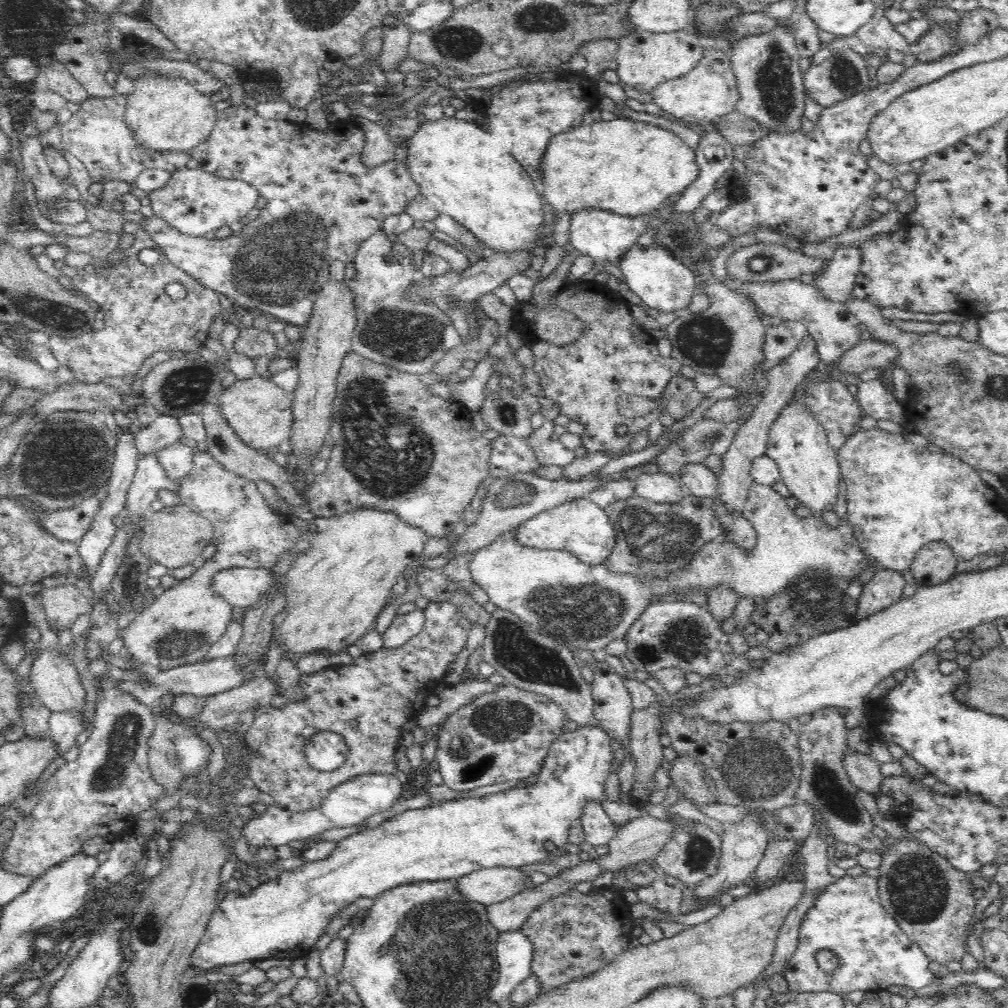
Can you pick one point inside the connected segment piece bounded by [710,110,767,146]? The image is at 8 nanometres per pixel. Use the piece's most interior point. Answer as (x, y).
(737, 129)

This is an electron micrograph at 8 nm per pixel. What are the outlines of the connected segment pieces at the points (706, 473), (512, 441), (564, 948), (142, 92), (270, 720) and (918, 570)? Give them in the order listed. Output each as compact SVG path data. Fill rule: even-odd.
M701 462L688 464L680 470L678 477L685 491L700 498L718 496L718 479Z
M500 434L492 441L491 474L506 478L519 472L532 472L540 464L528 444L528 439Z
M570 887L537 903L519 931L532 947L531 976L536 979L539 996L547 997L554 990L566 990L566 986L574 982L591 978L611 966L624 952L631 950L635 945L632 936L635 925L630 907L623 890L609 887L592 887L586 894Z
M154 76L154 78L138 78L135 82L136 90L128 95L124 122L137 149L147 150L148 153L190 155L196 146L208 142L217 119L217 111L214 110L208 95L192 88L184 80L168 80L161 76Z
M434 601L423 610L426 628L409 640L402 648L384 649L363 653L349 666L331 666L313 676L302 675L303 690L308 697L308 705L288 702L284 709L272 706L255 710L254 722L247 734L251 747L261 751L260 758L251 765L251 785L270 794L282 808L305 811L319 805L321 798L333 787L360 774L390 774L396 772L400 764L395 760L395 752L401 738L401 725L417 719L426 710L428 697L444 682L446 672L464 654L471 622L468 617L450 601ZM332 732L342 737L346 747L346 760L332 772L317 770L307 760L307 749L320 734Z
M934 541L920 550L910 570L914 573L915 582L932 586L948 581L957 563L953 548L946 541Z

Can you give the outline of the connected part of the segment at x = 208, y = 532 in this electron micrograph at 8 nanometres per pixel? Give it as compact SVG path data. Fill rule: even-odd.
M180 502L178 505L164 507L146 519L138 545L149 563L163 564L168 569L173 569L192 564L211 540L213 540L211 520Z

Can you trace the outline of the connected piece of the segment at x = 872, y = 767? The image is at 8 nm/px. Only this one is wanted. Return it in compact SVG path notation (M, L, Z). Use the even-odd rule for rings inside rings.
M851 752L846 769L853 785L860 792L875 799L882 795L884 778L881 774L880 763L862 754L853 755Z

